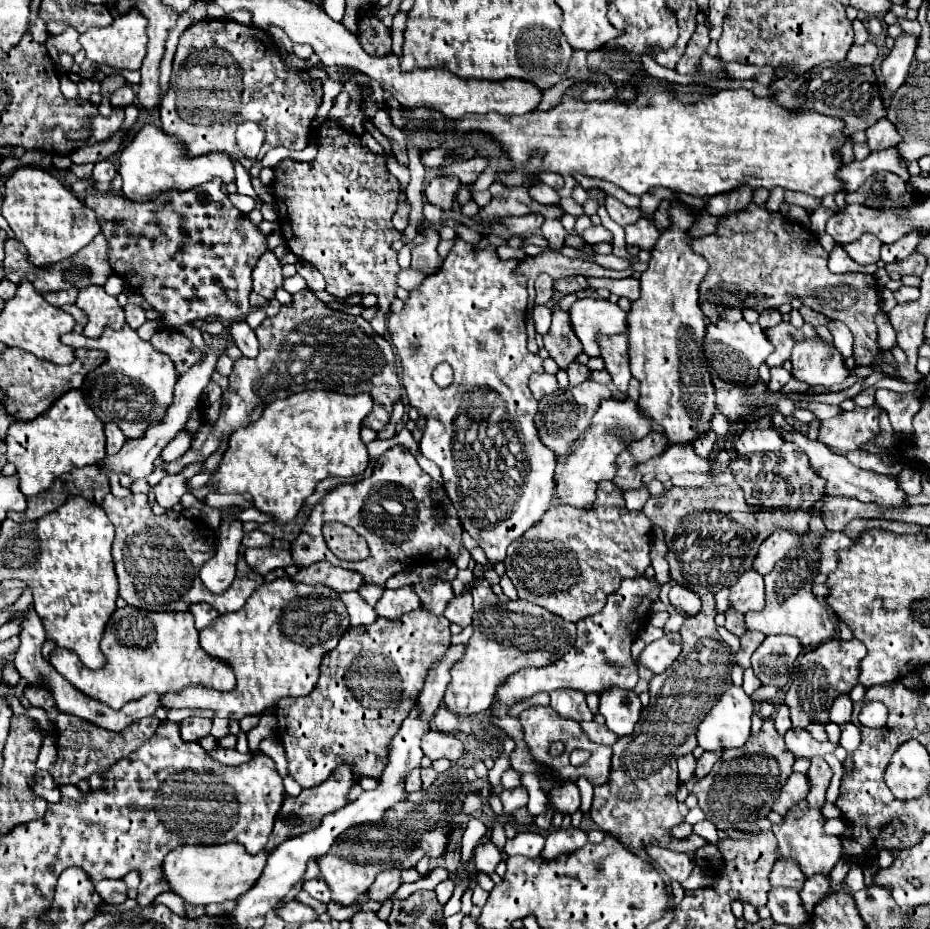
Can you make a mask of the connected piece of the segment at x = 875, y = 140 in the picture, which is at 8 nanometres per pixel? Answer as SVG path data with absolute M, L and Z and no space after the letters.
M883 118L881 122L873 124L869 130L867 130L867 144L869 148L875 152L875 150L885 150L885 148L891 148L891 146L897 146L901 142L901 136L897 132L897 128L887 120Z

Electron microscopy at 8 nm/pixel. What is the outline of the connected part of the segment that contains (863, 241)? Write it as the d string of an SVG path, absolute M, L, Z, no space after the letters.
M863 234L859 240L849 242L843 246L847 250L847 254L851 256L851 260L855 260L857 264L875 264L879 262L879 248L881 242L877 240L877 236L873 234Z

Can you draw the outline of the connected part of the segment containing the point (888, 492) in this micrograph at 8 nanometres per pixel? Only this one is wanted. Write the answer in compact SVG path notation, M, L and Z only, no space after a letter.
M781 432L781 436L787 442L795 442L797 446L801 446L801 450L805 450L809 460L813 462L813 468L827 480L825 490L827 490L829 496L843 496L843 498L855 498L855 500L861 500L861 502L875 502L881 508L903 508L903 506L907 506L907 494L899 488L897 478L877 474L877 472L869 472L869 470L861 470L861 468L853 466L851 462L847 462L843 456L831 454L825 444L821 444L817 440L813 442L801 432L793 432L793 434Z

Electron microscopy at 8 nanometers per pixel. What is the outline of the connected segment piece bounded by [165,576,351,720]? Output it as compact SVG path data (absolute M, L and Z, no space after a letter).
M277 578L273 582L265 582L259 586L245 606L237 612L217 616L207 628L201 630L201 648L211 654L225 660L237 676L237 686L231 692L217 692L217 690L205 690L203 686L189 686L181 692L165 694L165 708L211 708L215 716L219 718L245 718L251 714L261 714L267 708L273 708L279 698L283 696L307 696L319 678L319 666L321 660L329 650L337 646L343 632L351 628L349 614L345 604L339 598L339 592L335 592L329 586L323 584L295 584L291 578Z

